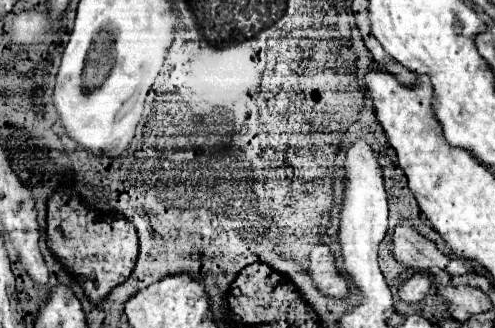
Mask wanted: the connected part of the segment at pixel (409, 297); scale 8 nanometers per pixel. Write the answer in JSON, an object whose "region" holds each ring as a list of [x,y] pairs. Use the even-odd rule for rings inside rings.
{"region":[[[416,272],[412,278],[408,278],[406,282],[400,284],[400,288],[398,288],[398,296],[400,296],[400,300],[406,302],[406,304],[420,302],[420,300],[426,298],[426,294],[430,292],[430,286],[432,286],[432,282],[430,282],[428,274],[424,274],[424,272]]]}

